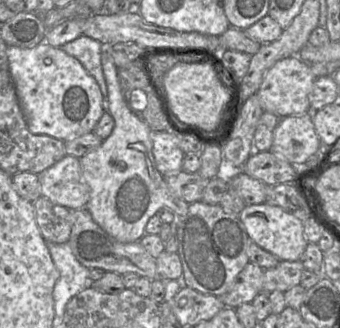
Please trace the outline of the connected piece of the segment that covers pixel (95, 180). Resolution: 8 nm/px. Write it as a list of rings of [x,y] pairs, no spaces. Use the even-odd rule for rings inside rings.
[[[102,45],[102,53],[101,53],[101,65],[103,69],[103,74],[107,86],[107,91],[108,91],[108,113],[113,117],[115,121],[114,128],[110,134],[109,137],[107,137],[105,140],[103,140],[102,144],[96,148],[95,150],[83,155],[79,161],[80,161],[80,166],[82,170],[82,176],[85,182],[87,183],[89,190],[90,190],[90,199],[89,202],[86,205],[86,208],[90,212],[93,220],[112,238],[115,240],[121,242],[121,243],[130,243],[130,242],[138,242],[140,239],[146,234],[145,231],[145,226],[148,222],[148,220],[155,215],[160,209],[162,208],[168,208],[172,210],[176,216],[184,216],[189,207],[189,203],[187,203],[185,200],[182,198],[176,196],[167,186],[164,180],[164,176],[157,170],[155,167],[154,163],[154,157],[152,153],[152,131],[148,127],[146,123],[141,121],[132,111],[128,108],[124,97],[122,95],[119,79],[118,79],[118,68],[113,62],[113,59],[111,55],[106,51],[103,50],[103,45]]]

